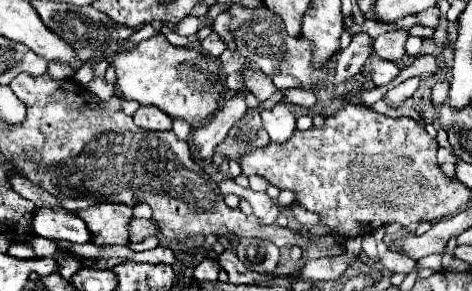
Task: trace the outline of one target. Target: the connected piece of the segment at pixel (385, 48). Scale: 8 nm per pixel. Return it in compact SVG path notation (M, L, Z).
M395 30L395 32L387 32L379 38L375 38L373 48L381 58L391 60L391 62L401 62L407 56L405 40L407 40L407 30Z

